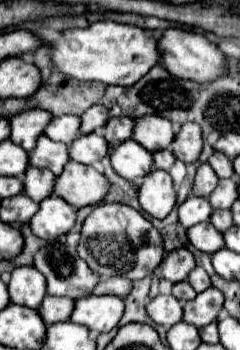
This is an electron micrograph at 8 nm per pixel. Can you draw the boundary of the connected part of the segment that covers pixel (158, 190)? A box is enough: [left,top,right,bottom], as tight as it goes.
[138,169,176,219]

